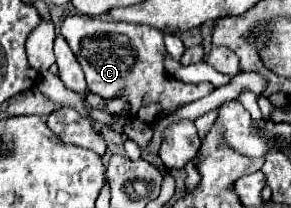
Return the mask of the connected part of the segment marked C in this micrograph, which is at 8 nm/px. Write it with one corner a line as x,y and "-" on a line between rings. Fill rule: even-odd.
67,16
61,24
61,34
69,42
69,48
77,56
89,92
105,98
121,98
129,104
129,118
143,124
153,124
157,116
171,112
181,104
199,100
215,90
215,86
185,84
181,80
169,78
165,70
165,44
163,34
151,26
135,26
125,22
107,22
89,16

